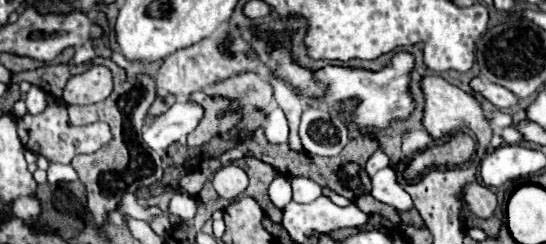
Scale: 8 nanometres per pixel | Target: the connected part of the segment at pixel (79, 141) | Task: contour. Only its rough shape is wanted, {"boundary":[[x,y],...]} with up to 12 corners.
{"boundary":[[64,103],[18,121],[24,147],[50,163],[90,155],[112,135],[106,123],[74,127]]}

